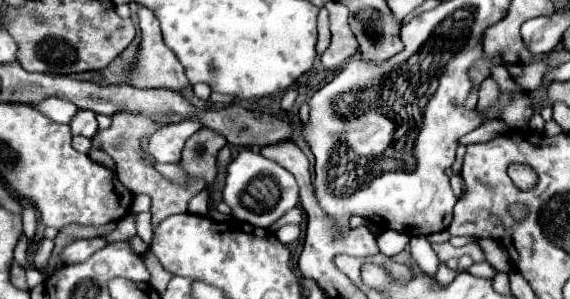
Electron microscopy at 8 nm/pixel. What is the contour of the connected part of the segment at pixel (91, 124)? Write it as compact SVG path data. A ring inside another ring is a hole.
M79 109L77 115L71 119L69 127L71 127L71 133L73 133L73 135L93 137L95 131L97 131L97 119L95 119L95 113L93 113L93 111L83 111L83 109Z

